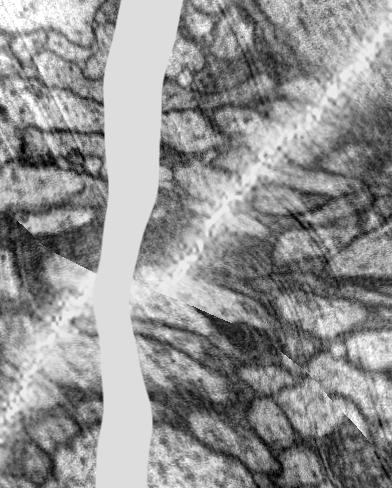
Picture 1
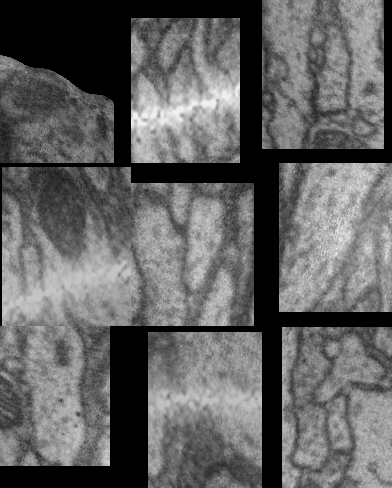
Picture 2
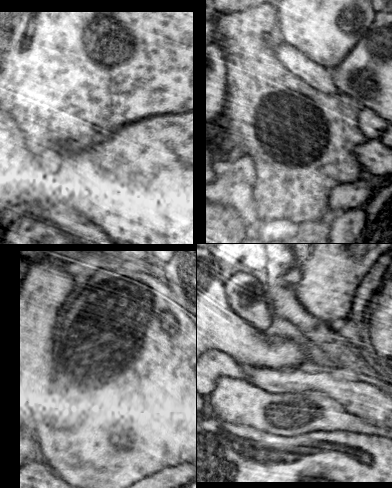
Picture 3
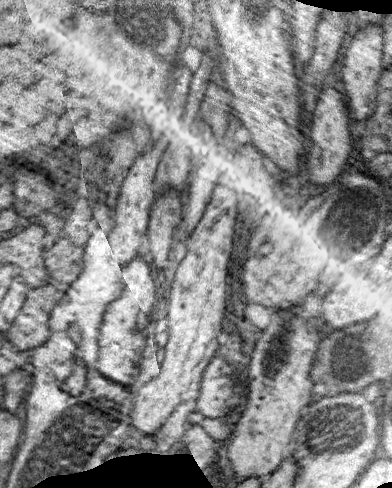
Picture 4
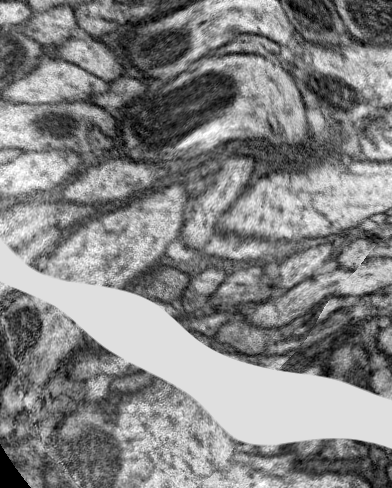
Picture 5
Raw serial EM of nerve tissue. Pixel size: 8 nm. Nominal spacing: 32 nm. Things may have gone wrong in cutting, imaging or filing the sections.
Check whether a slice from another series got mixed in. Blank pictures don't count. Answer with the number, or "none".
3

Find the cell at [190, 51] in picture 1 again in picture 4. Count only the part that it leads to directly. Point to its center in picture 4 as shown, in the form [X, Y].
[23, 248]

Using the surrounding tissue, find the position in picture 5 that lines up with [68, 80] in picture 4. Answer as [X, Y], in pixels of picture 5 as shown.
[186, 474]

